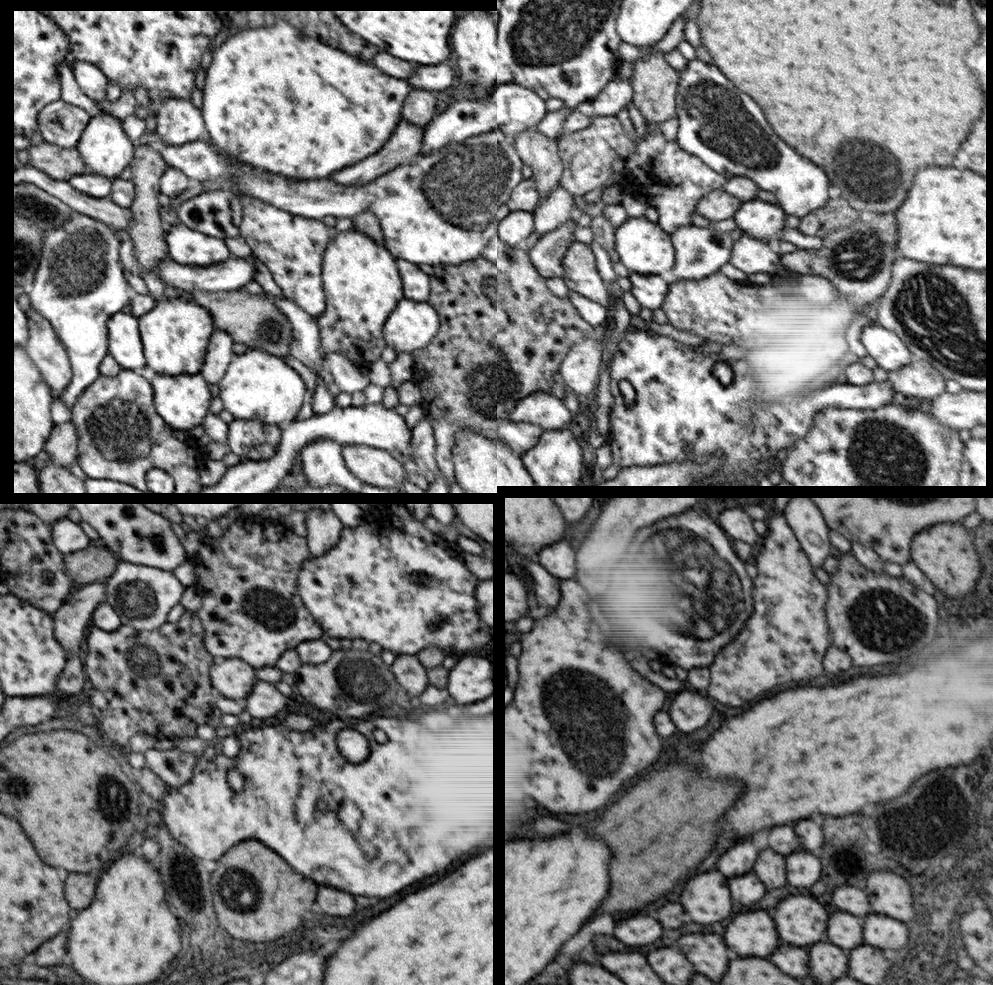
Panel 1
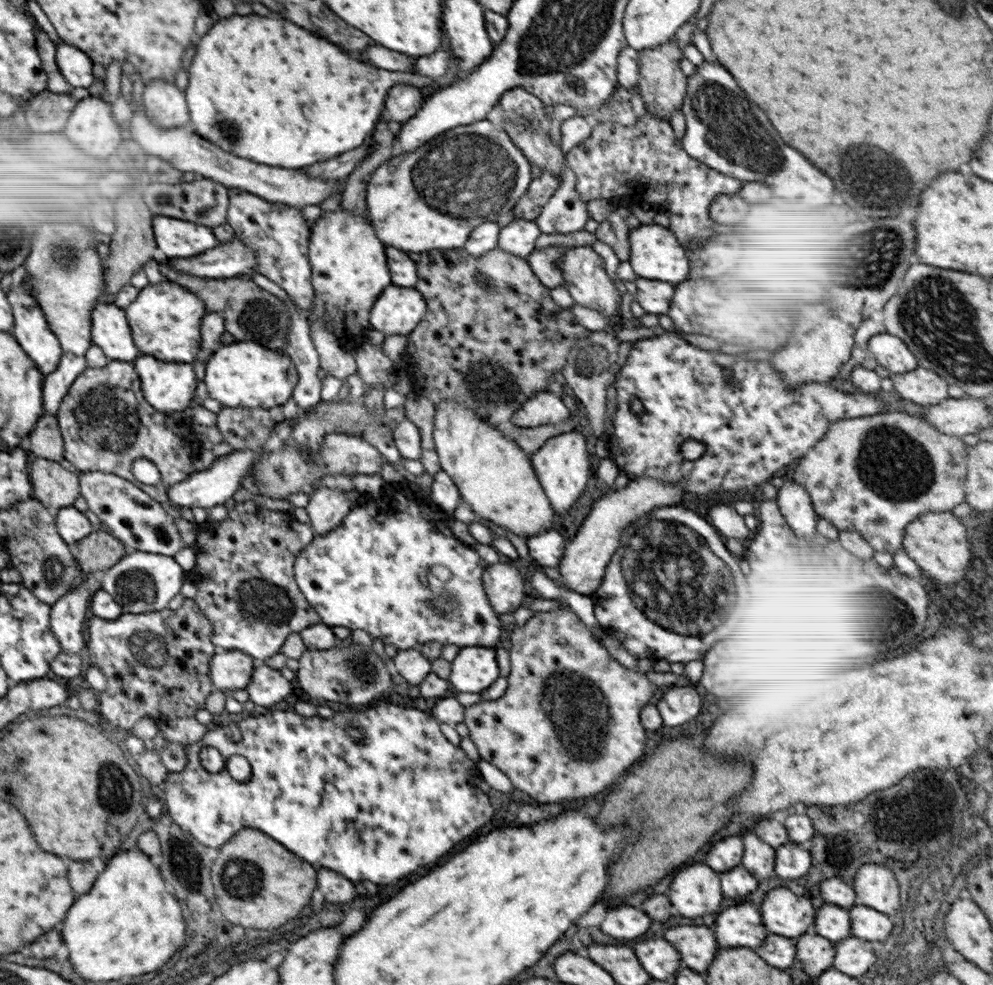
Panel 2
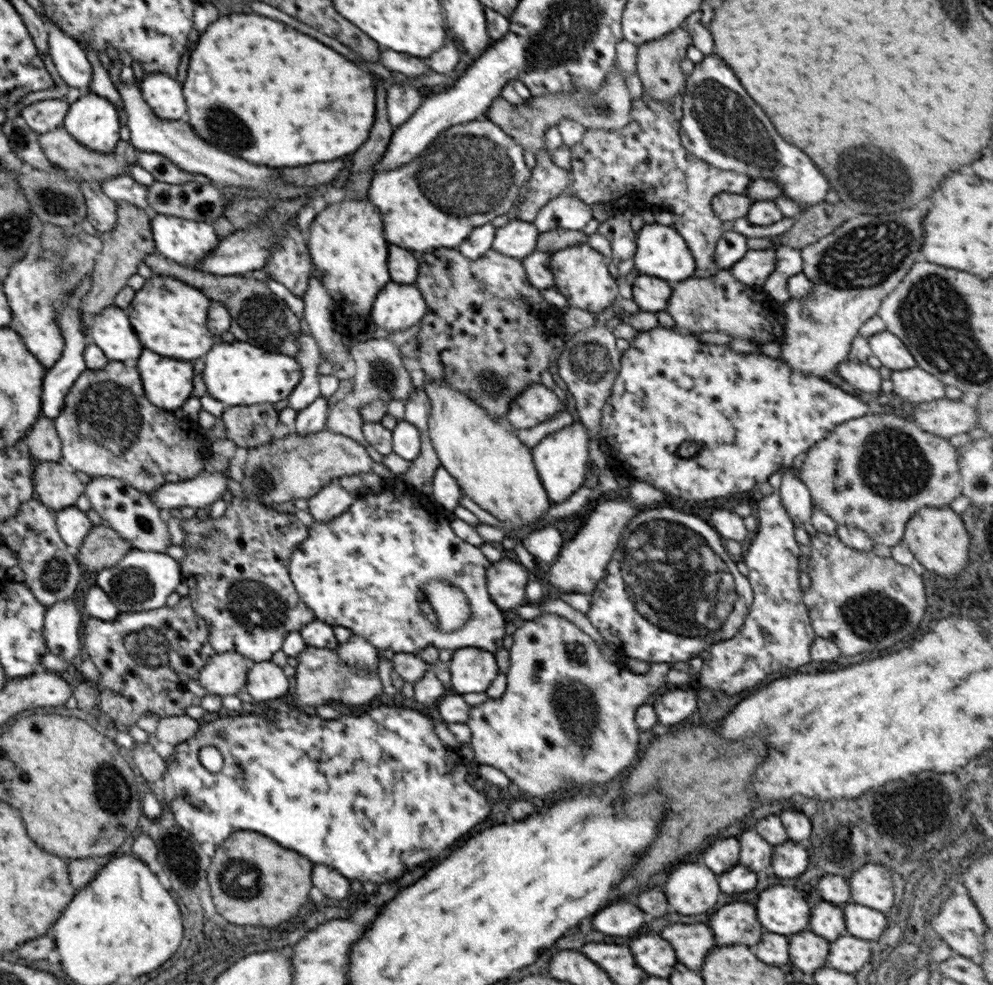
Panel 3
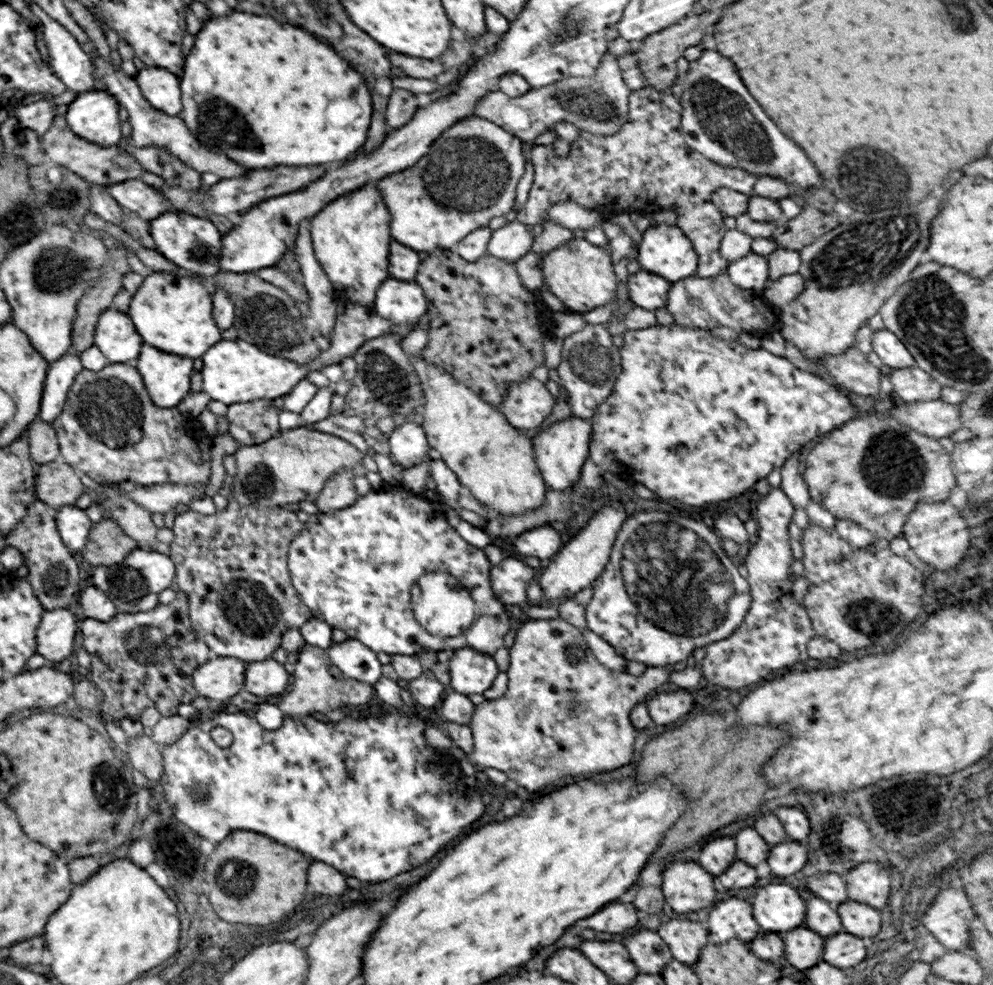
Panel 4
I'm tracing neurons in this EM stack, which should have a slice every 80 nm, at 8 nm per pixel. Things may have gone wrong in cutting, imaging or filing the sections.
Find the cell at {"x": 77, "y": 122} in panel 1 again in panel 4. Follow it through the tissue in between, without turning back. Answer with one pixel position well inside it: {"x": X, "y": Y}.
{"x": 39, "y": 117}

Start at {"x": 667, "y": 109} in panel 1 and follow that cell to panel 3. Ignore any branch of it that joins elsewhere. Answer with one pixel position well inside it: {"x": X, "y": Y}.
{"x": 659, "y": 63}

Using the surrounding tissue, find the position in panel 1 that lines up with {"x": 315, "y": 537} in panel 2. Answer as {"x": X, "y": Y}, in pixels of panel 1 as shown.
{"x": 311, "y": 548}

